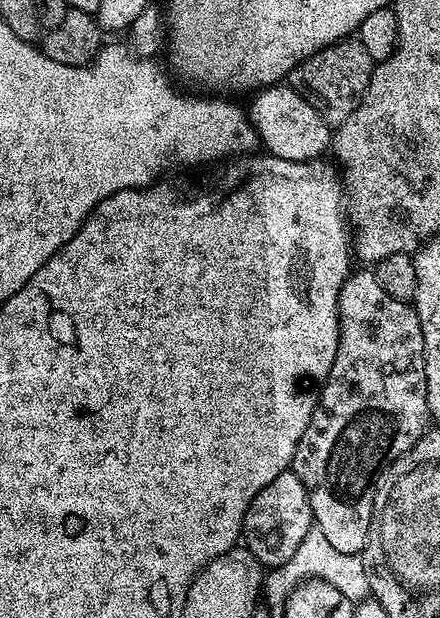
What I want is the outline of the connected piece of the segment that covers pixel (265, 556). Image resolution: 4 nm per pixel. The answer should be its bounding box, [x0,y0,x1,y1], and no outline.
[241,471,315,567]

